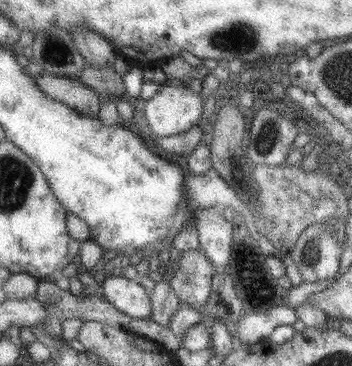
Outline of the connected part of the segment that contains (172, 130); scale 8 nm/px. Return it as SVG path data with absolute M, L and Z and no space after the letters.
M162 84L152 98L139 103L139 107L144 113L144 120L151 133L168 136L188 131L192 126L198 125L202 115L202 98L198 92L192 92L188 86L180 88Z

